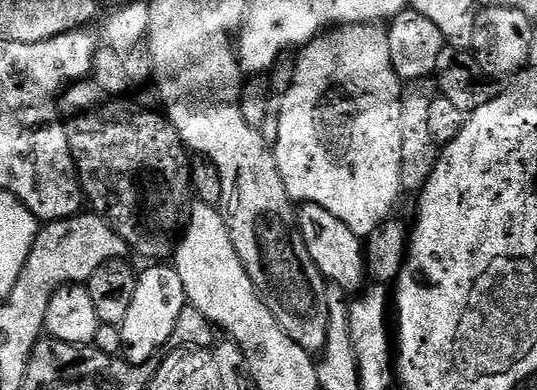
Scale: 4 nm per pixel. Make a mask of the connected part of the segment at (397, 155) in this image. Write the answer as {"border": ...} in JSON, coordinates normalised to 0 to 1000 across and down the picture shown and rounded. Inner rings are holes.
{"border":[[[704,56],[641,59],[635,69],[618,69],[601,87],[566,110],[549,151],[549,195],[538,238],[520,264],[520,338],[508,362],[508,405],[520,438],[523,464],[534,487],[534,503],[551,523],[581,521],[581,533],[600,549],[618,551],[628,567],[641,572],[659,603],[689,608],[730,559],[728,538],[736,531],[743,500],[750,490],[747,464],[747,249],[752,215],[732,177],[732,156],[724,146],[724,105],[721,69]]]}

